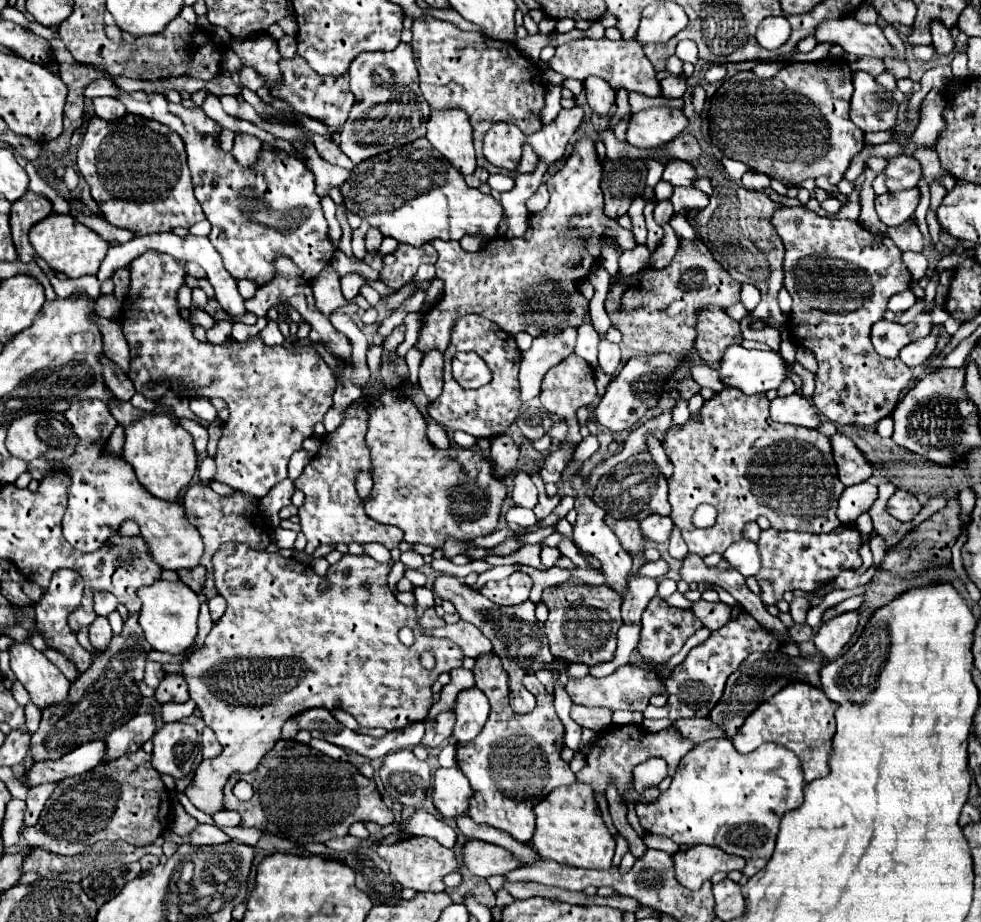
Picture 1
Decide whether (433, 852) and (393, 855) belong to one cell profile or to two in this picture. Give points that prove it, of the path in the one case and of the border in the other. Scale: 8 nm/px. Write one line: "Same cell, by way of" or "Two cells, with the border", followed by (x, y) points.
Same cell, by way of (413, 848)

